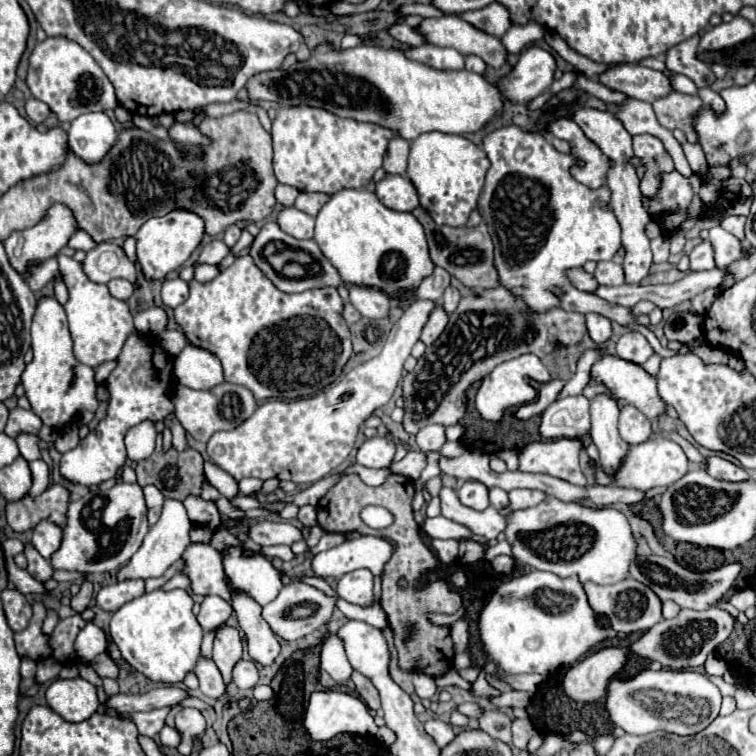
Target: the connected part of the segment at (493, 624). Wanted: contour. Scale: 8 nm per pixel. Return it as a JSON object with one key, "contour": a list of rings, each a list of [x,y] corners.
{"contour":[[[531,571],[521,577],[513,577],[507,583],[499,585],[489,603],[483,607],[479,615],[479,635],[487,655],[499,663],[499,669],[505,673],[539,673],[551,675],[561,667],[573,665],[581,659],[593,645],[611,637],[613,631],[603,627],[597,615],[591,611],[587,603],[587,595],[579,579],[559,577],[549,571]]]}

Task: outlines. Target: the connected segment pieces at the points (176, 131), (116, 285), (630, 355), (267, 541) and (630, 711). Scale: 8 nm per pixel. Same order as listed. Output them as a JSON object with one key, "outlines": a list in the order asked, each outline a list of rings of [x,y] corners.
{"outlines":[[[[177,122],[168,129],[168,134],[172,140],[178,143],[190,142],[196,145],[207,146],[211,142],[196,127],[187,127]]],[[[111,279],[107,283],[109,287],[109,293],[115,297],[115,299],[123,299],[127,301],[131,295],[133,295],[133,285],[127,281],[127,279]]],[[[629,331],[617,341],[617,355],[631,363],[643,365],[655,351],[639,331]]],[[[257,521],[249,525],[247,535],[257,545],[291,545],[299,539],[303,539],[301,531],[293,527],[291,523],[273,523],[273,521]]],[[[639,671],[631,679],[613,677],[607,687],[605,709],[609,719],[629,735],[667,731],[675,735],[695,735],[719,713],[721,693],[707,675],[695,671]]]]}

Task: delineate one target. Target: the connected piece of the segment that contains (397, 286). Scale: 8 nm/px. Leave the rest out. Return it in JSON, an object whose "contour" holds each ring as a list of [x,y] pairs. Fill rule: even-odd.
{"contour":[[[343,189],[331,195],[331,199],[321,207],[317,215],[315,241],[321,247],[323,255],[337,267],[343,281],[365,285],[365,287],[367,285],[381,287],[383,293],[395,299],[403,289],[417,287],[427,275],[433,273],[433,267],[435,267],[429,259],[427,239],[425,239],[421,223],[411,213],[399,213],[399,211],[387,209],[379,201],[379,197],[369,189]]]}

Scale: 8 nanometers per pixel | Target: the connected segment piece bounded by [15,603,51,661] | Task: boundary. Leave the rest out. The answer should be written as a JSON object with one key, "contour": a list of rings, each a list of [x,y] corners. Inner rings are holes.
{"contour":[[[33,603],[33,619],[31,619],[29,627],[21,633],[15,633],[15,645],[17,645],[19,655],[27,655],[35,661],[51,657],[51,649],[47,647],[47,635],[41,633],[45,615],[47,615],[47,611],[45,611],[43,603]]]}

